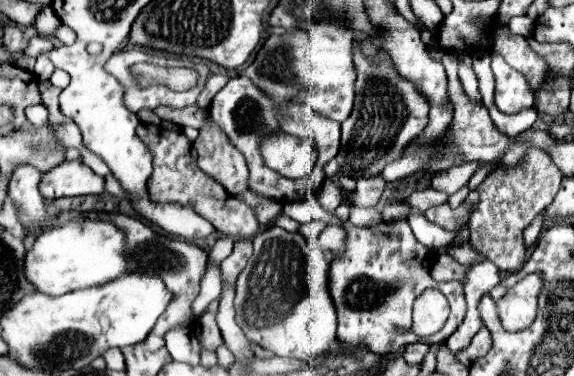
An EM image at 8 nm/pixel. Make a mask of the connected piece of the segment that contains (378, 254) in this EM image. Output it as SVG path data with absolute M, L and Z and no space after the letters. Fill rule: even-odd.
M400 219L400 221L390 223L390 231L384 229L382 225L380 227L360 229L356 225L352 225L352 223L346 223L344 229L348 233L344 259L342 257L334 257L332 263L330 263L330 293L332 293L332 299L334 299L336 311L338 311L338 339L348 343L348 345L366 345L370 351L374 351L378 355L396 353L396 351L404 349L408 343L424 341L424 343L432 345L432 343L448 339L454 333L454 329L462 323L464 313L466 313L466 301L464 301L462 285L458 281L440 283L440 281L432 279L430 269L432 269L432 263L434 263L432 261L434 259L434 251L416 241L408 221ZM428 287L434 287L434 289L444 293L444 297L450 303L450 317L448 317L446 325L438 333L428 335L428 337L418 337L416 333L412 333L412 303ZM396 327L406 329L406 333L394 333Z

